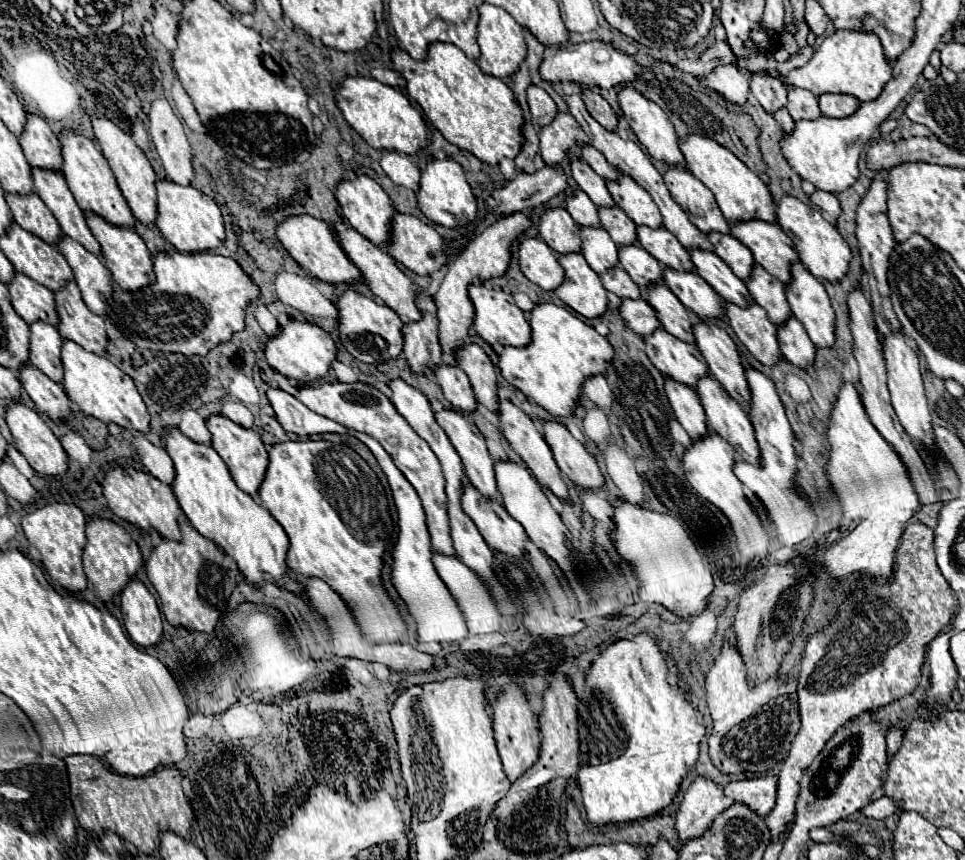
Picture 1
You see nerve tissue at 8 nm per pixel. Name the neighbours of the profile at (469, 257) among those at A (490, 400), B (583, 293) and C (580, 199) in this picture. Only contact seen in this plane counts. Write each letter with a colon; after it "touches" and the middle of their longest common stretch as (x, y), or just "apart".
A: touches (457, 352)
B: apart
C: apart

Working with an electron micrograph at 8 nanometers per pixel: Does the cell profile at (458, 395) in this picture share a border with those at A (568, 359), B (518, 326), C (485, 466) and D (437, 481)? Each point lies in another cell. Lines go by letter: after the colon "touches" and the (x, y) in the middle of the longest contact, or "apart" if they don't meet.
A: apart
B: apart
C: touches (461, 411)
D: apart

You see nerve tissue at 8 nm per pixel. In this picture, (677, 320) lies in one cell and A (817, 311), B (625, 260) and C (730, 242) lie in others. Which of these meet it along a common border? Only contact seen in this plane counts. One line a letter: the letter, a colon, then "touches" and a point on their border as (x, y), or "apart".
A: apart
B: touches (653, 283)
C: apart

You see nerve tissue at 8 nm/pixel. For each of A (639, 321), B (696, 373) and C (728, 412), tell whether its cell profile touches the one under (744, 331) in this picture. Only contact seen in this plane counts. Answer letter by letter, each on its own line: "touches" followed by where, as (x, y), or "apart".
A: apart
B: apart
C: apart

